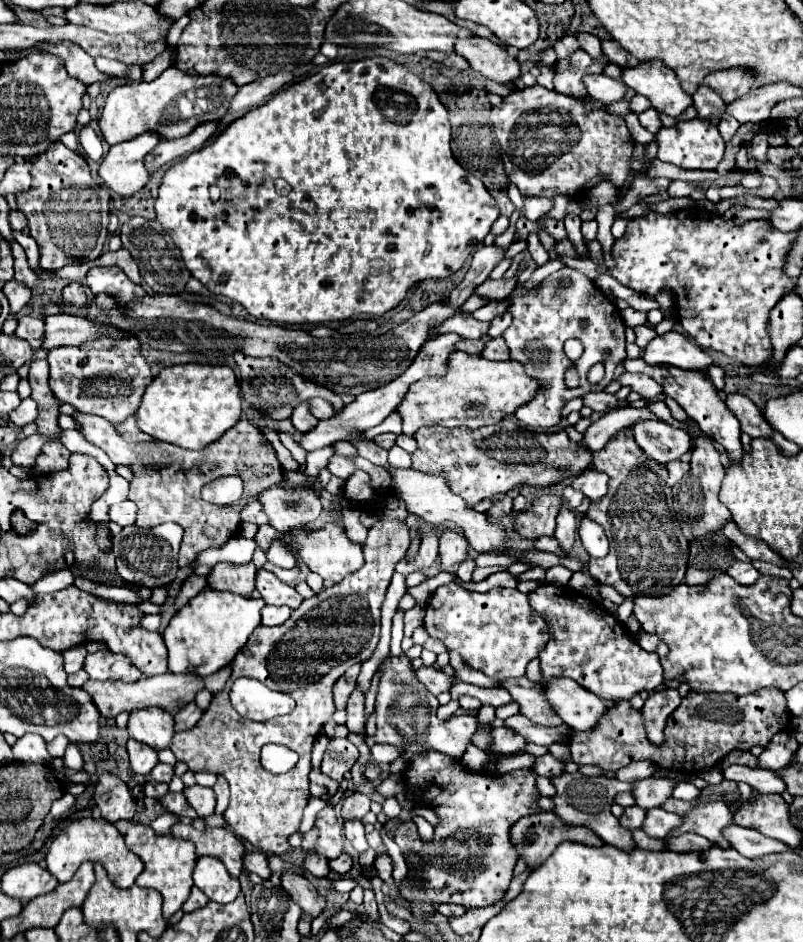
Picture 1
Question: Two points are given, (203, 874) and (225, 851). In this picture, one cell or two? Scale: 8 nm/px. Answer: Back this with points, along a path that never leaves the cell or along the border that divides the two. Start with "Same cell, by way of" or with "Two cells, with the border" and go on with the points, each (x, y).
Two cells, with the border (199, 856), (210, 856), (220, 859), (223, 866), (226, 866), (228, 873), (232, 877), (238, 878)

